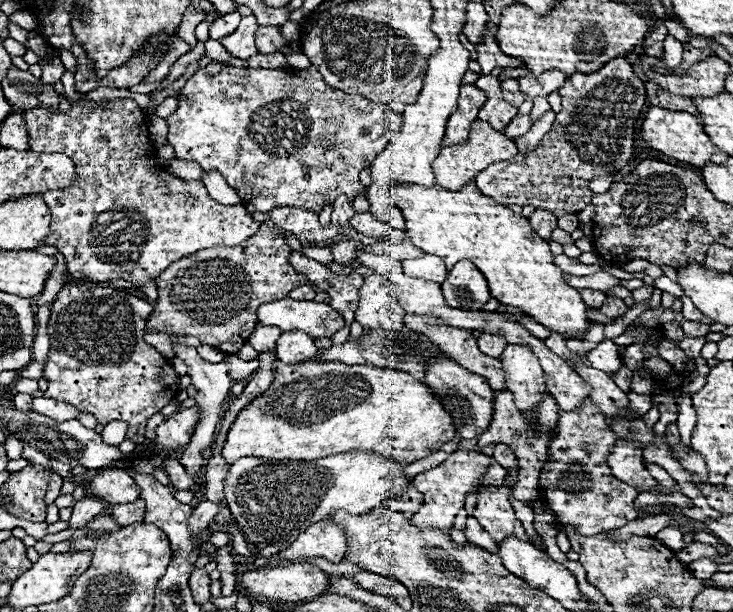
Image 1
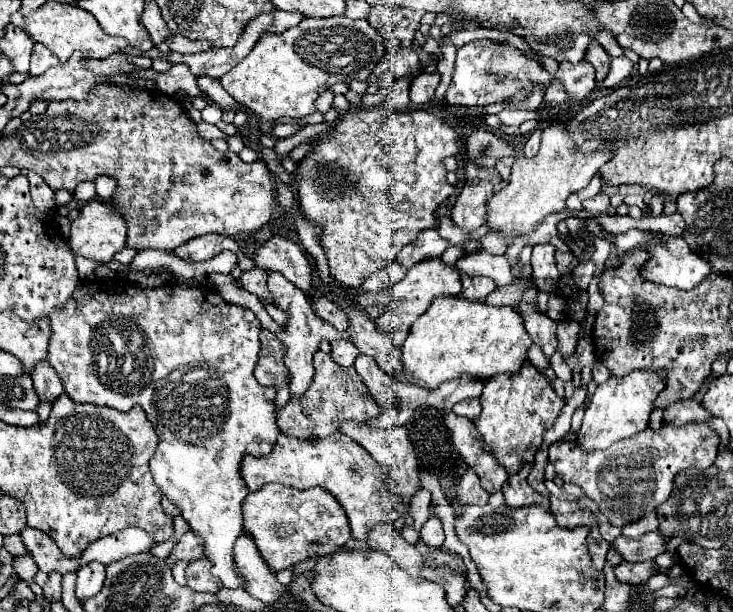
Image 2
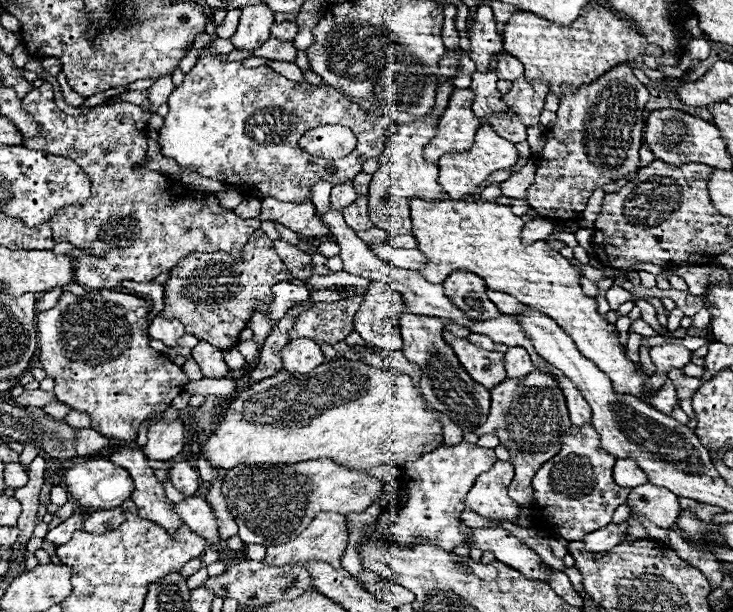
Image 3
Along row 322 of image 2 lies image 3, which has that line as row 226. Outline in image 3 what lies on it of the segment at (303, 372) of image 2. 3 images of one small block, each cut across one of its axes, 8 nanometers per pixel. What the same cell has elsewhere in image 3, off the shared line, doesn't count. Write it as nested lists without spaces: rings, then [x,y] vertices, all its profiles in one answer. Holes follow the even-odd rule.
[[[264,198],[260,220],[284,224],[298,236],[320,238],[320,236],[330,234],[330,228],[322,220],[318,220],[314,204],[310,204],[310,202],[294,204],[294,202],[280,202],[274,198]]]

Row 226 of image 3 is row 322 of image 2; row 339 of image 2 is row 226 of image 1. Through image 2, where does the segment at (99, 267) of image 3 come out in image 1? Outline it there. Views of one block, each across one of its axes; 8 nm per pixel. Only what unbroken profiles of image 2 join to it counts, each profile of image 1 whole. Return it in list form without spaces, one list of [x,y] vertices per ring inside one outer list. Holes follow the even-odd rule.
[[[130,98],[114,100],[104,108],[96,108],[96,102],[72,100],[72,110],[68,114],[40,107],[24,110],[22,118],[30,136],[30,150],[46,154],[62,152],[76,162],[76,184],[68,190],[44,194],[44,202],[52,212],[46,244],[60,248],[66,256],[68,272],[76,280],[102,284],[114,278],[124,278],[140,286],[154,280],[172,262],[192,252],[212,246],[236,246],[258,232],[260,224],[248,216],[244,206],[222,206],[208,196],[202,182],[180,180],[158,164],[144,126],[144,112]]]

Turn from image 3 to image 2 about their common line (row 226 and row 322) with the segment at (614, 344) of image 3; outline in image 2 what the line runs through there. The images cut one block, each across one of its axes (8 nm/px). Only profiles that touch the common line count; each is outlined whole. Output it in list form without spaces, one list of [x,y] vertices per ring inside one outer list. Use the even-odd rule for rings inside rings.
[[[440,296],[412,324],[402,346],[406,374],[420,378],[428,388],[460,374],[490,378],[494,374],[516,374],[532,346],[524,330],[524,322],[510,306],[492,306],[488,302],[472,302],[462,296]]]

